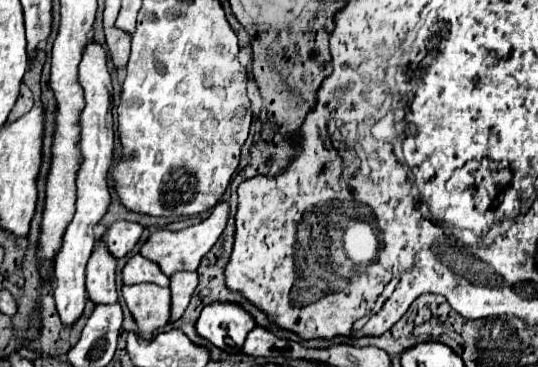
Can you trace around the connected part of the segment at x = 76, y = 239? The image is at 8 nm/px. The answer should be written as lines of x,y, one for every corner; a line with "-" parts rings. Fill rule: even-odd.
88,42
84,46
82,62
78,66
78,82
84,88
86,106
80,110
80,140
78,150
82,154
82,162
76,176
76,210
74,216
66,228
66,234
62,238
62,248
56,254
54,260
54,300
56,310
64,324
74,324
86,302
86,286
84,286
84,270
88,264
88,258
92,254
92,246
96,242
94,226
102,220
102,216
108,212
110,206
110,186
108,186
108,170
114,160
114,124
112,124
112,74
106,68
106,50
100,42

